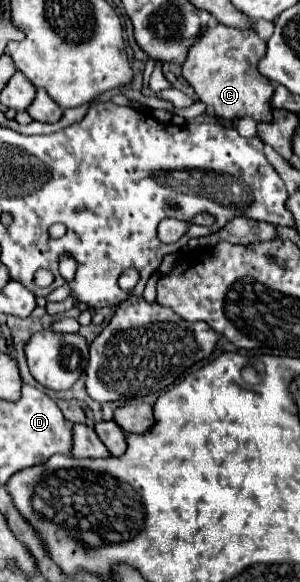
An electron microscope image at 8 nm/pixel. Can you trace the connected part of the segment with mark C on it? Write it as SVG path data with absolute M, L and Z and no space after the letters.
M225 25L209 27L191 47L187 61L183 63L183 77L187 83L191 83L199 99L213 109L215 117L227 121L251 117L257 123L271 123L271 97L275 89L271 81L265 79L257 69L259 61L265 57L265 51L267 43L261 41L255 31L241 31Z

